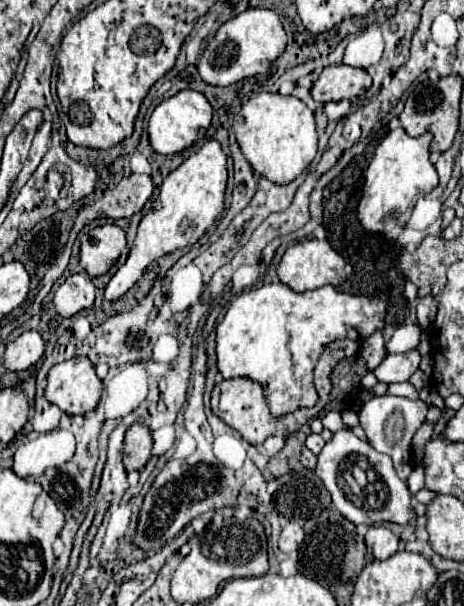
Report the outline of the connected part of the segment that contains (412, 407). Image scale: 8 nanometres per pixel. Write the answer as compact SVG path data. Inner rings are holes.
M380 395L370 399L368 403L362 405L360 409L360 427L366 431L366 437L370 441L370 445L392 457L394 461L394 469L398 473L398 477L402 481L408 479L410 471L412 471L412 453L410 453L410 441L414 437L414 433L418 431L418 427L424 423L426 419L426 411L428 405L424 401L410 401L406 397L394 397L394 395Z

